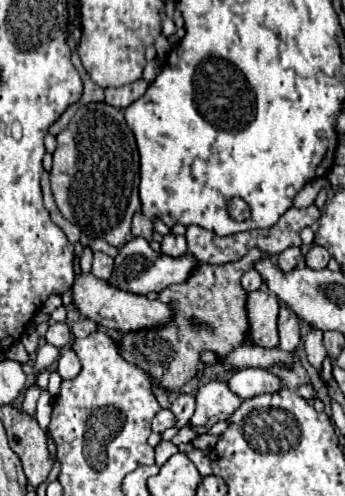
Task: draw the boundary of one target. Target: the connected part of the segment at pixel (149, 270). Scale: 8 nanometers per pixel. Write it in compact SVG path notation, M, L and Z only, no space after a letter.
M134 238L130 242L126 242L120 250L120 254L114 260L114 272L108 280L108 284L112 284L114 288L132 292L132 294L140 294L146 296L148 292L162 292L166 286L170 284L180 284L184 282L190 272L194 270L196 260L192 254L186 254L182 258L172 258L166 254L156 254L150 244L144 238Z

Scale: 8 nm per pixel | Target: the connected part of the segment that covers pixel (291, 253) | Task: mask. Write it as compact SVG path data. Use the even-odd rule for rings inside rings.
M288 248L284 250L282 254L278 254L278 266L282 272L290 272L292 268L298 266L298 262L302 260L302 254L300 254L300 248Z

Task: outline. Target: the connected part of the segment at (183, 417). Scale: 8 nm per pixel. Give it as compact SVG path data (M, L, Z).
M180 394L174 402L172 402L172 412L176 416L176 426L182 428L188 424L192 412L194 412L194 406L196 406L196 398L192 394Z

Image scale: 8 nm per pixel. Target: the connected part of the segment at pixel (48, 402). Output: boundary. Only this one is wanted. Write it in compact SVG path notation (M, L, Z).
M42 390L38 398L38 406L36 406L36 420L44 430L50 424L50 412L52 412L52 396L48 390Z

